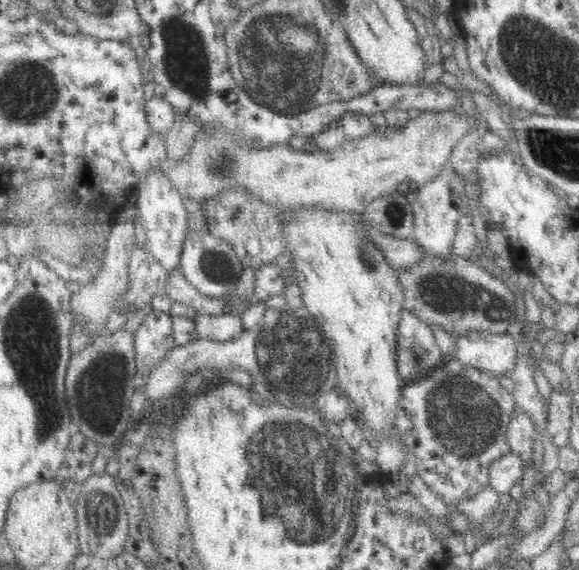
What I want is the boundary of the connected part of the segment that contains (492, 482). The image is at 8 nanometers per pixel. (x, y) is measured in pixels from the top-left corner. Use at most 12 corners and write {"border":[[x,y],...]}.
{"border":[[512,451],[488,466],[490,494],[517,491],[523,459]]}

